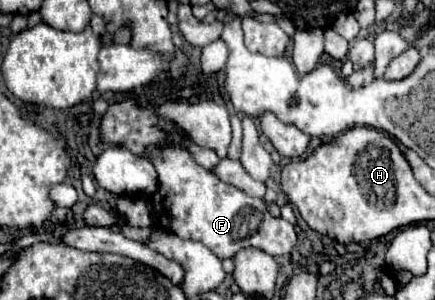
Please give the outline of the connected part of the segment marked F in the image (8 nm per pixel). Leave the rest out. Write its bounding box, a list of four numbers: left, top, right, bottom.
[145,147,297,259]

